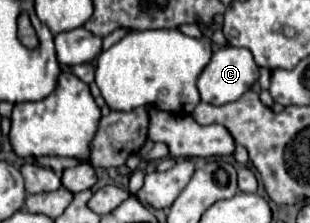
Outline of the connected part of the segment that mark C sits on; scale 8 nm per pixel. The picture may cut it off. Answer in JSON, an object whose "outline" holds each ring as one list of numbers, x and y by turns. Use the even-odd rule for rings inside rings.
{"outline":[[223,46,213,54,211,62,201,72,201,76,197,80,197,90,199,90,203,102,213,104,213,106,223,106,223,104,229,104,229,102,235,102,237,98,241,98,241,94,245,94,245,90,249,90,257,82,257,78,259,78,259,66,255,64,251,50]]}

